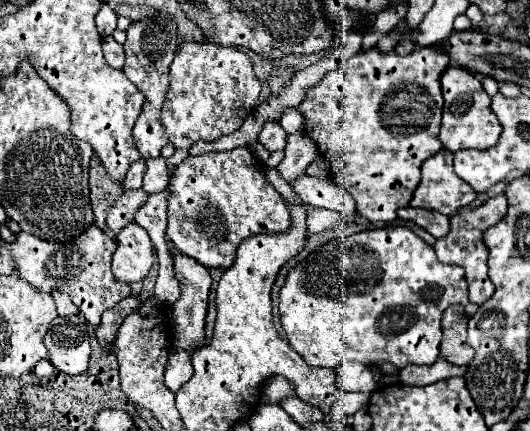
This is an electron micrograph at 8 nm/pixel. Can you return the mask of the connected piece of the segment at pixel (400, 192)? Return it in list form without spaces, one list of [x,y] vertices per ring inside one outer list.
[[[415,46],[415,50],[409,54],[409,56],[399,56],[395,50],[391,52],[381,52],[377,48],[371,48],[367,52],[357,52],[345,66],[339,66],[337,70],[333,72],[327,72],[313,88],[307,90],[303,102],[297,106],[297,110],[301,112],[303,120],[305,120],[305,134],[309,138],[313,138],[317,144],[319,144],[319,150],[321,154],[327,158],[327,162],[331,164],[331,176],[335,178],[335,182],[339,182],[357,202],[357,212],[361,216],[365,216],[369,222],[393,222],[397,218],[397,210],[399,208],[407,208],[411,198],[413,198],[413,192],[417,188],[421,180],[421,166],[429,156],[437,154],[441,150],[441,144],[439,144],[439,124],[441,124],[441,110],[443,110],[443,94],[441,94],[441,74],[451,66],[449,64],[451,58],[443,52],[443,48],[437,48],[435,46],[427,46],[427,48],[419,48]]]

